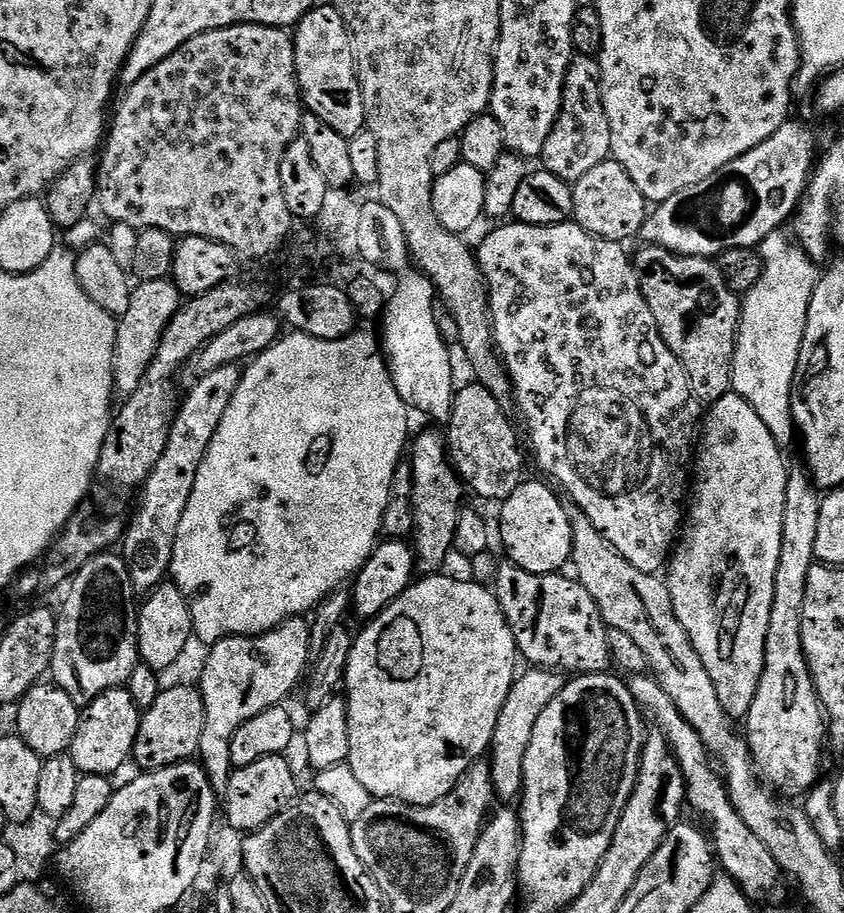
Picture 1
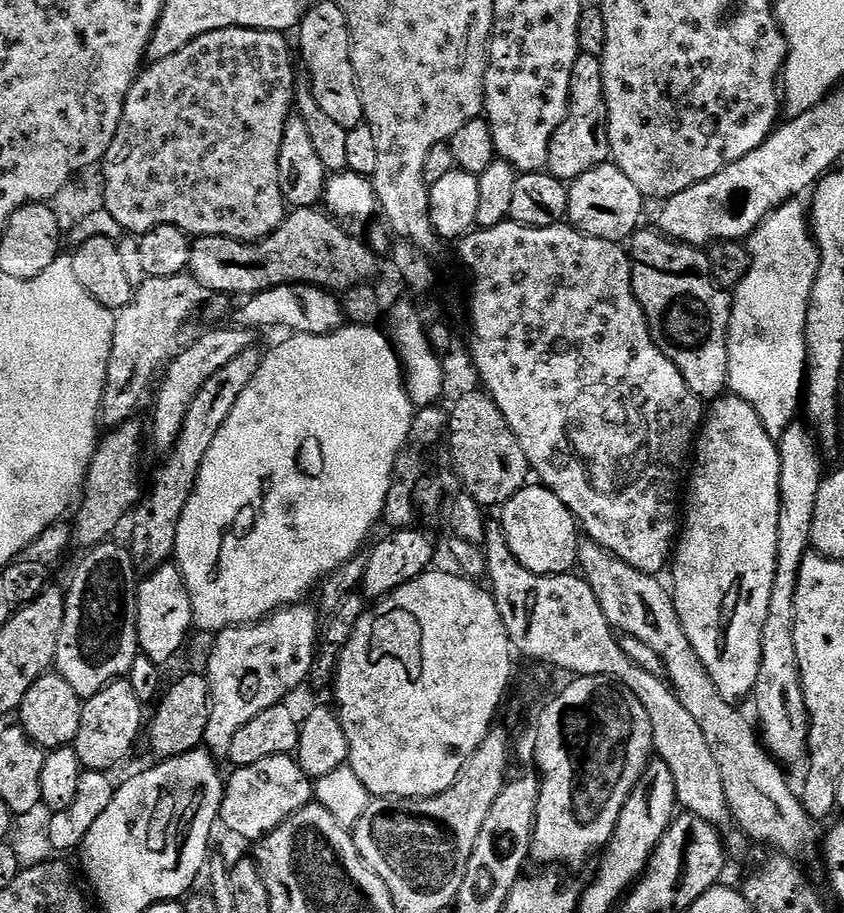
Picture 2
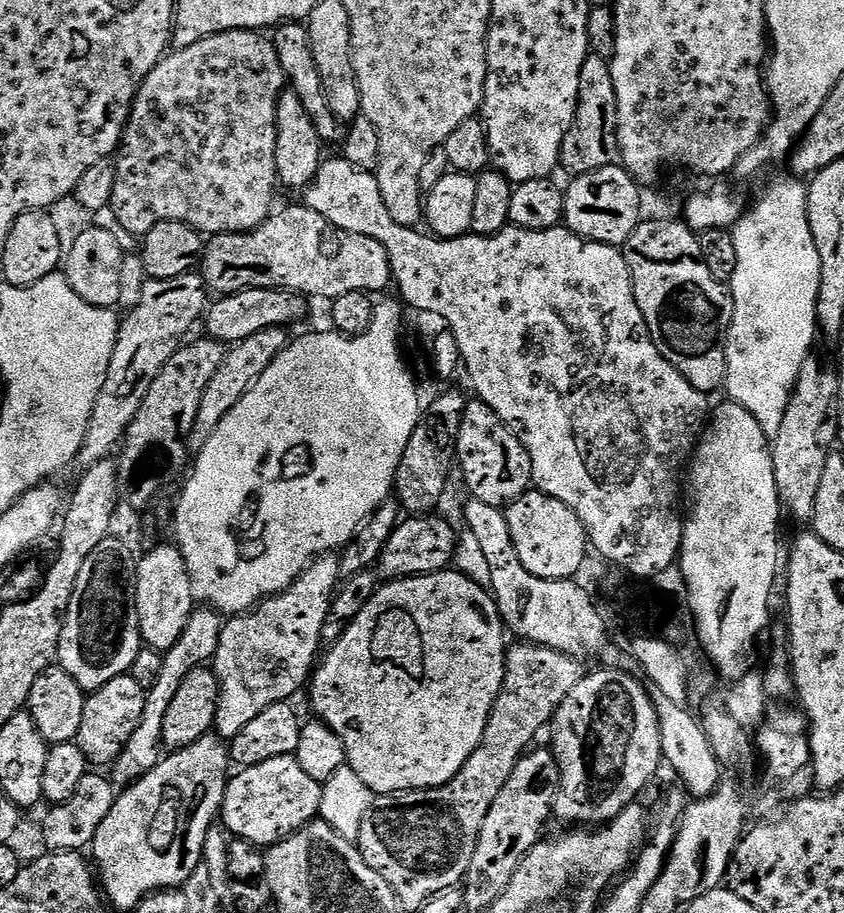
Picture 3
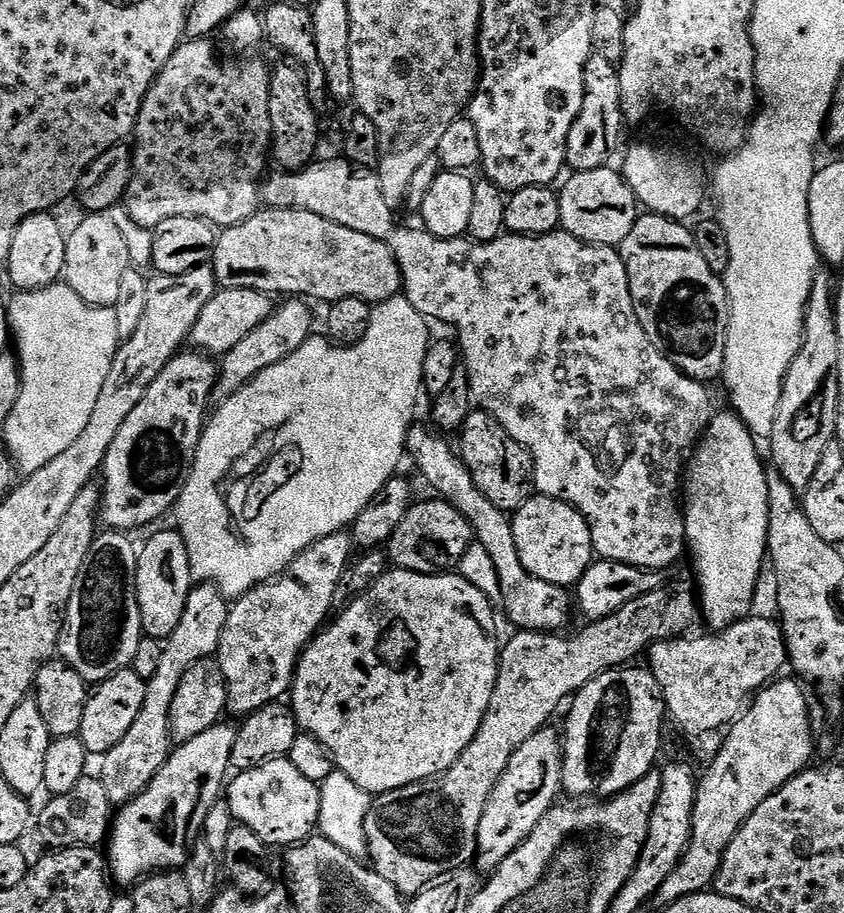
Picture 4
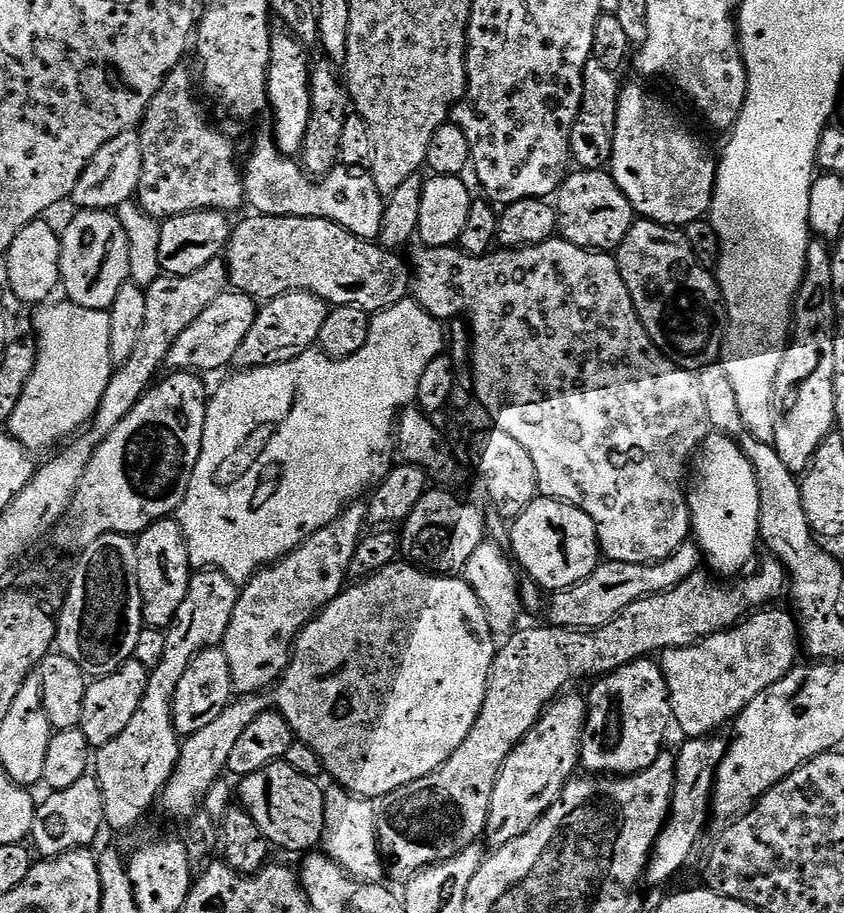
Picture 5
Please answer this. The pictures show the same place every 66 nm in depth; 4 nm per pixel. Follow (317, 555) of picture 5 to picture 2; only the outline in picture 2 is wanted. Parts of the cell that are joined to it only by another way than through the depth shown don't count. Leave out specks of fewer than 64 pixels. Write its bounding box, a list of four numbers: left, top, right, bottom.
[203,602,318,758]

